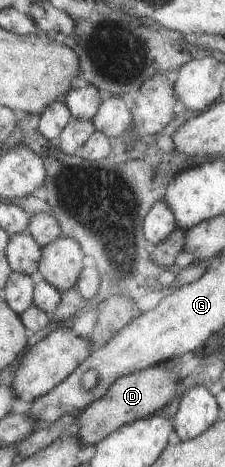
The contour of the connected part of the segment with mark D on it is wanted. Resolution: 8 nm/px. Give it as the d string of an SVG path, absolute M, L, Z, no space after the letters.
M169 360L115 379L111 386L107 388L105 394L102 394L77 414L79 424L77 424L75 434L72 434L72 436L75 436L75 440L84 448L90 448L120 426L160 412L165 404L173 400L173 396L180 390L177 388L177 384L181 380L177 380L171 374L169 368L173 368L173 366L169 366L167 362Z

